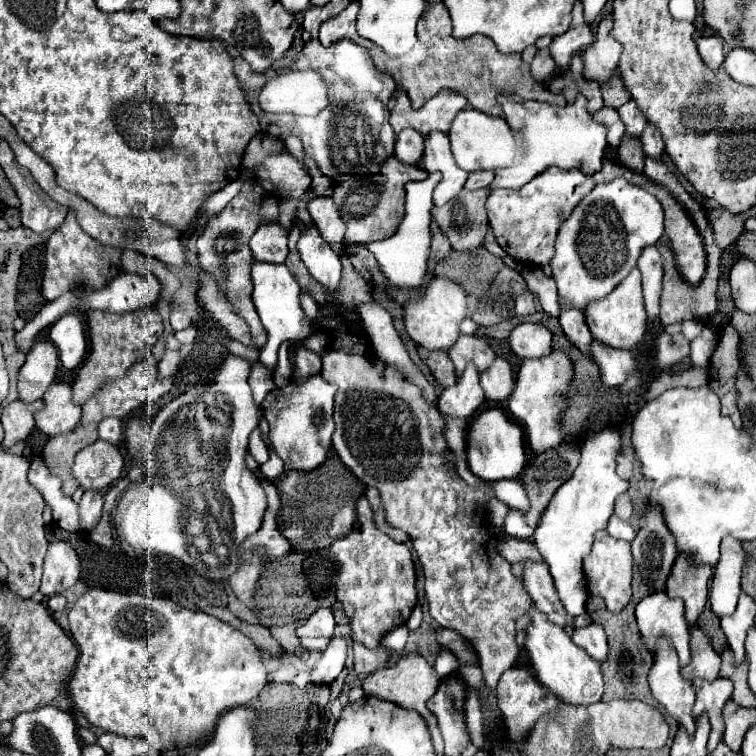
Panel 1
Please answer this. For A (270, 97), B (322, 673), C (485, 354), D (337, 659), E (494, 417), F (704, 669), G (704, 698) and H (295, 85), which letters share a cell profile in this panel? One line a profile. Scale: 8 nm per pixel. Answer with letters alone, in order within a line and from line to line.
A H
B D
C
E
F
G

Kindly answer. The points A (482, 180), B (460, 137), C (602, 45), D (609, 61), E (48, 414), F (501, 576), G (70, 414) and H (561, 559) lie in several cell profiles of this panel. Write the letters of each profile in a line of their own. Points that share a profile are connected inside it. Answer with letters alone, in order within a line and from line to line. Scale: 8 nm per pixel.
A
B
C D
E G
F
H

